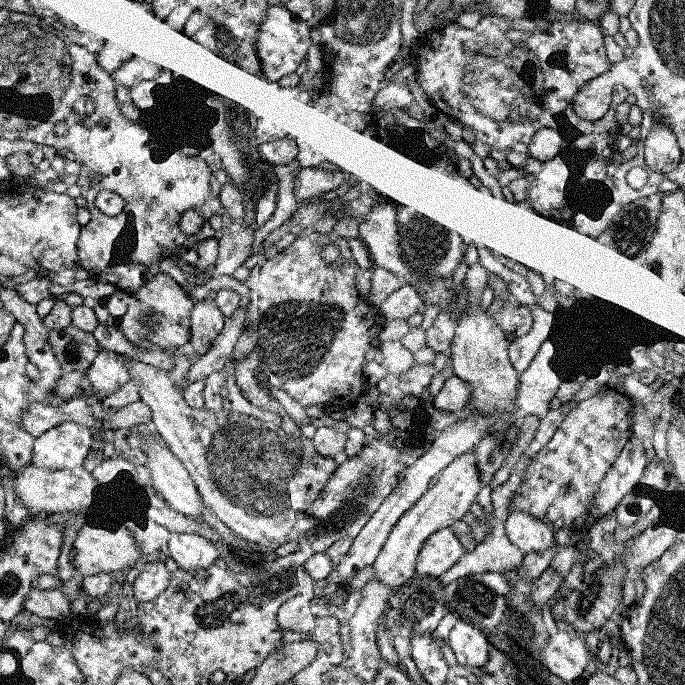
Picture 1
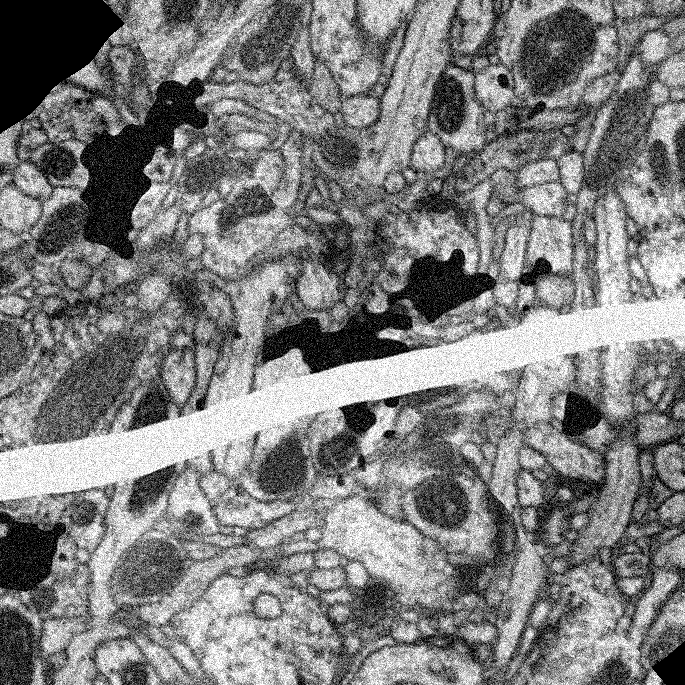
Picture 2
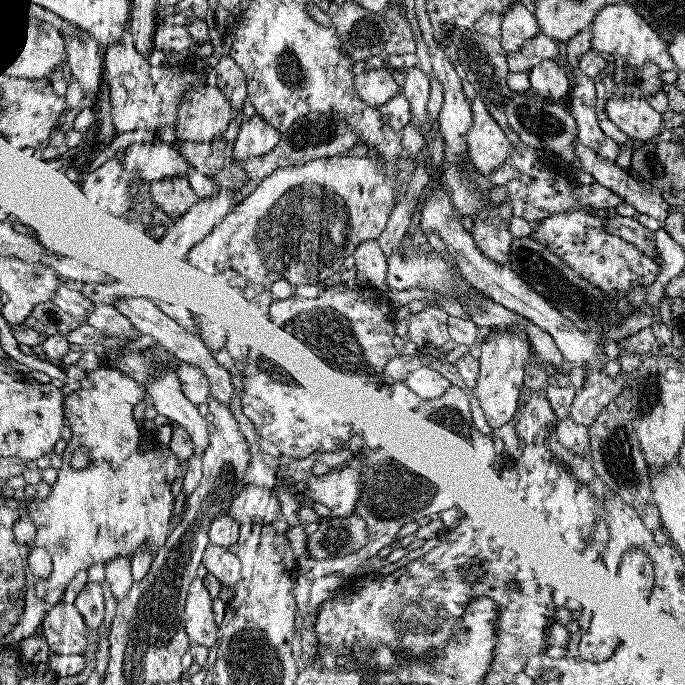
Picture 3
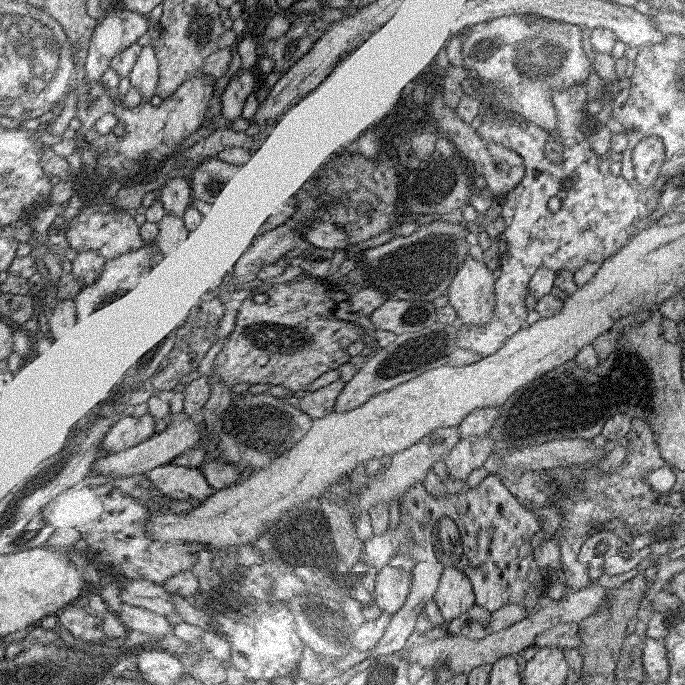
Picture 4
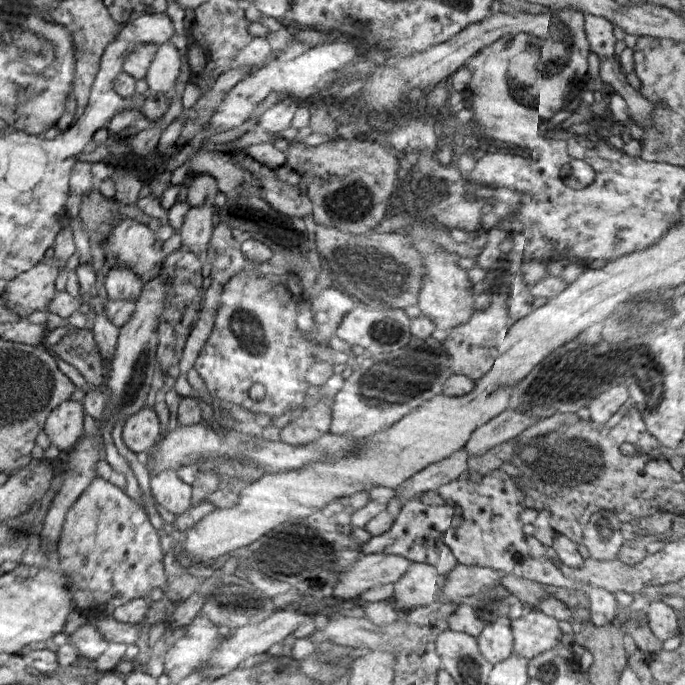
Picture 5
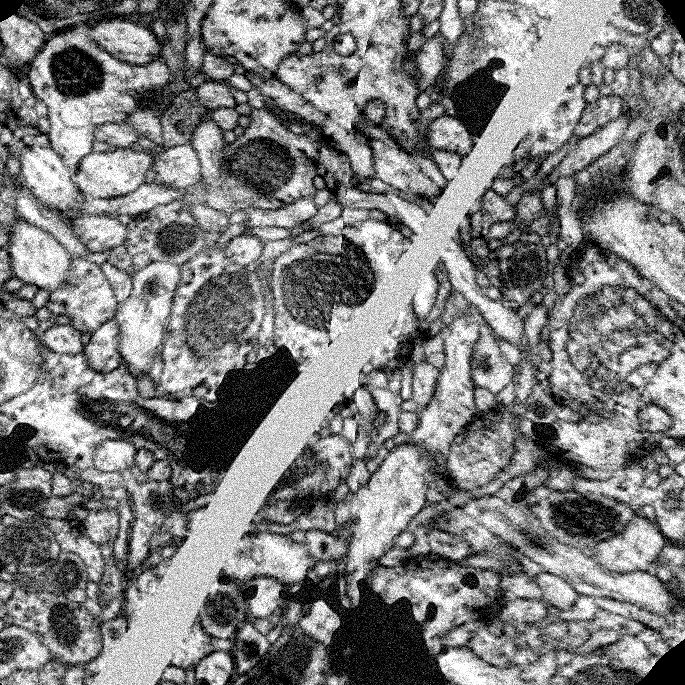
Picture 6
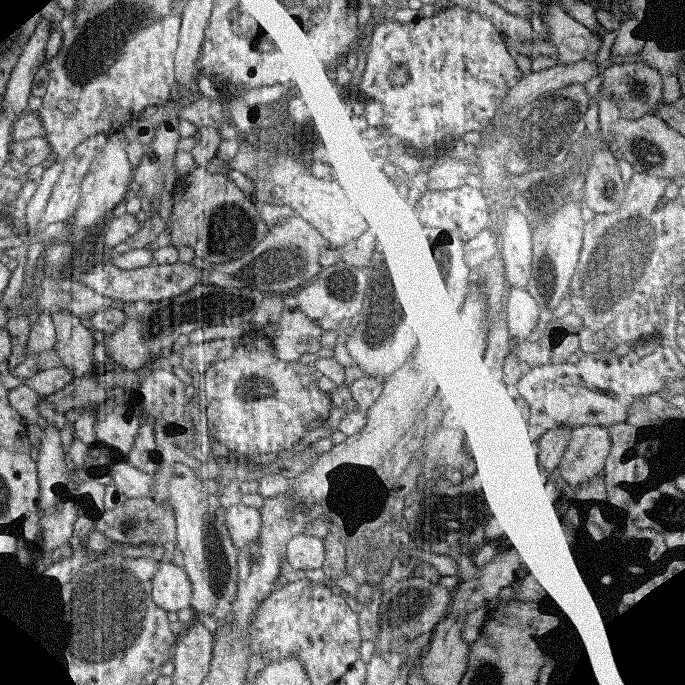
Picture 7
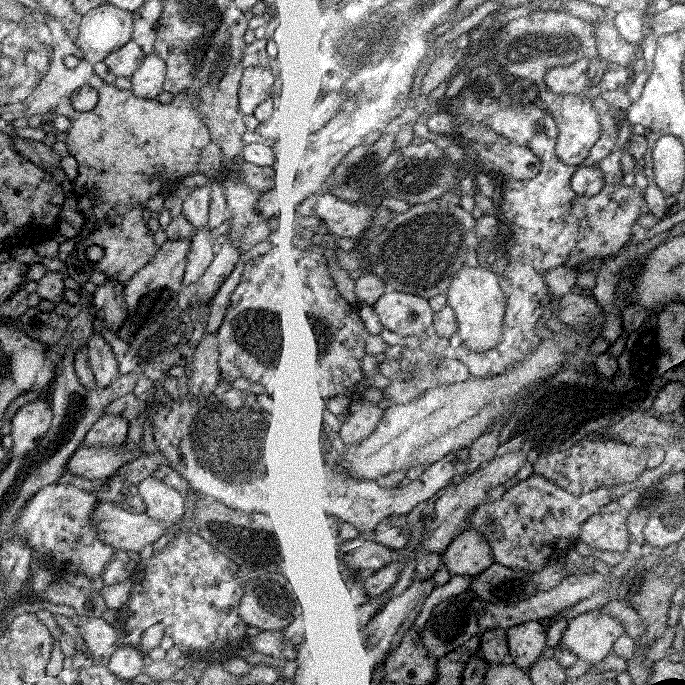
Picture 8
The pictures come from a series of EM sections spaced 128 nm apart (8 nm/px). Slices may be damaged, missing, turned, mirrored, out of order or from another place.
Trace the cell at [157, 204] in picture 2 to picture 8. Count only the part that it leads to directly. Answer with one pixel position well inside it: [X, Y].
[471, 553]

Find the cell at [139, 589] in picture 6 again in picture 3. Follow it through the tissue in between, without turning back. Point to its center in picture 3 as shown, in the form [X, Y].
[521, 22]

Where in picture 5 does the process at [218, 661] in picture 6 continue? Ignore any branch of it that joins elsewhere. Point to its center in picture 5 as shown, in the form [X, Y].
[496, 642]

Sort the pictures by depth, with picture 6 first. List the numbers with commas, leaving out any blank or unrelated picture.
6, 1, 3, 8, 4, 5, 7, 2

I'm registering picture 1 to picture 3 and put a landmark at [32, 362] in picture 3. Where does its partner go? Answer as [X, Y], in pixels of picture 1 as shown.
[53, 292]

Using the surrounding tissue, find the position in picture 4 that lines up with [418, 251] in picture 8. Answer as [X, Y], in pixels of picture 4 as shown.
[432, 263]

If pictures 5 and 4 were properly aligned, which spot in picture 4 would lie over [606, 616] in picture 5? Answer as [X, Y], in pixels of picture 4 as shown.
[598, 654]

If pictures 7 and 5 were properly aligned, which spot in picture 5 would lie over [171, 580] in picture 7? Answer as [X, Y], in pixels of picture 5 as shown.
[70, 412]

